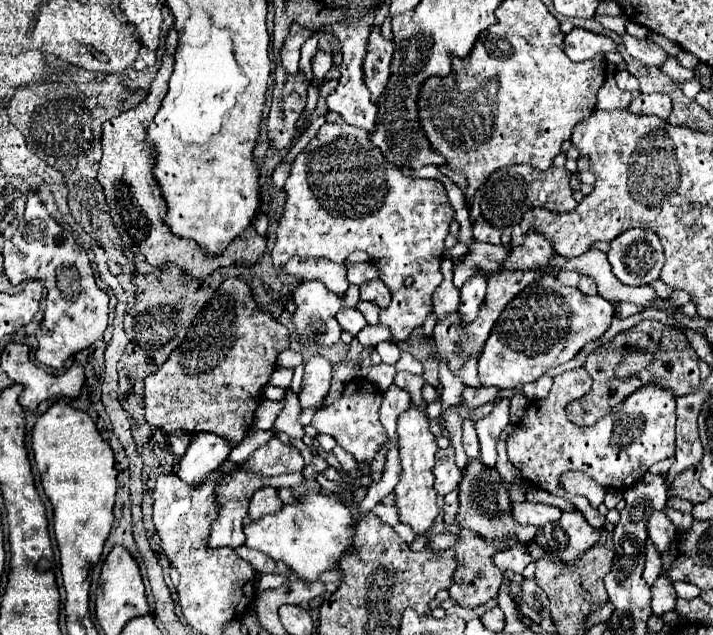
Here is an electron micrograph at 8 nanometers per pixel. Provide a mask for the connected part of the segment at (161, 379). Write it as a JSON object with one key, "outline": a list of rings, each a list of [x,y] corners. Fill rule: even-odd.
{"outline":[[[235,276],[223,280],[213,298],[203,306],[193,320],[185,340],[171,352],[167,362],[145,378],[145,418],[151,426],[163,432],[183,430],[189,434],[213,432],[227,436],[237,446],[243,436],[253,428],[253,416],[259,406],[259,392],[269,382],[269,376],[277,368],[279,352],[289,348],[289,330],[279,324],[271,314],[257,308],[251,298],[249,286]]]}

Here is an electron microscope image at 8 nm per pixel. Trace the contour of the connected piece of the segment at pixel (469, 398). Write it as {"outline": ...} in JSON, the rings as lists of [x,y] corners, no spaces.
{"outline":[[[479,386],[479,388],[465,388],[463,392],[463,404],[465,406],[481,406],[487,402],[493,402],[499,394],[499,388],[495,386]]]}

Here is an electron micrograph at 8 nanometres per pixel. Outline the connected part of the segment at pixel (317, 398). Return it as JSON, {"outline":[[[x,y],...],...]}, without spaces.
{"outline":[[[313,356],[305,362],[305,376],[301,384],[301,408],[317,408],[327,396],[331,384],[331,362],[323,356]]]}

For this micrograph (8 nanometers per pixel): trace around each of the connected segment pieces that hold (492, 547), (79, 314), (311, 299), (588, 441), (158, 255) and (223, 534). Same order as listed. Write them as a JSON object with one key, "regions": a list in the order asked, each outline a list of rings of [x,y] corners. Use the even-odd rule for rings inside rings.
{"regions":[[[[459,530],[459,542],[455,546],[455,552],[457,552],[457,560],[459,560],[459,572],[455,572],[455,584],[449,588],[449,594],[451,598],[459,604],[459,606],[465,606],[465,608],[477,608],[481,604],[485,604],[487,600],[491,598],[497,598],[499,596],[499,586],[503,584],[503,574],[501,570],[491,562],[491,554],[499,548],[503,548],[505,544],[515,544],[515,540],[509,540],[509,542],[503,542],[501,546],[489,542],[489,540],[483,540],[479,536],[471,536],[471,532],[463,532]]],[[[35,192],[29,194],[27,198],[27,208],[25,216],[17,226],[17,232],[13,238],[9,238],[3,246],[3,258],[5,258],[5,274],[11,280],[13,286],[29,280],[41,280],[47,288],[47,310],[41,322],[41,328],[37,330],[37,352],[35,360],[49,366],[49,368],[63,368],[65,360],[73,354],[77,354],[83,348],[89,348],[93,342],[103,338],[103,332],[107,328],[107,318],[109,318],[109,298],[107,294],[95,284],[93,270],[89,266],[87,254],[77,246],[73,240],[71,232],[63,230],[45,210],[43,202]]],[[[303,280],[295,292],[293,292],[293,302],[297,304],[297,312],[293,314],[293,322],[299,334],[299,342],[301,344],[311,344],[311,342],[319,342],[319,344],[335,344],[341,336],[341,326],[335,320],[335,314],[343,308],[343,306],[355,306],[359,302],[359,286],[349,284],[347,288],[347,296],[339,296],[335,292],[331,292],[323,282],[313,282],[313,280]]],[[[575,368],[553,378],[549,396],[529,404],[527,414],[513,426],[505,444],[509,460],[521,470],[525,480],[541,490],[567,498],[583,512],[593,528],[601,528],[605,518],[591,508],[587,498],[569,494],[559,478],[569,470],[579,470],[607,490],[625,490],[635,484],[651,464],[675,454],[675,394],[663,386],[659,390],[655,384],[645,384],[593,426],[577,426],[565,416],[565,404],[583,396],[585,390],[589,390],[589,374],[585,368]]],[[[171,26],[167,32],[167,38],[165,38],[165,52],[161,58],[161,66],[157,70],[157,76],[149,84],[145,98],[137,106],[103,122],[103,132],[101,132],[103,156],[99,160],[97,180],[103,186],[103,194],[105,194],[105,200],[109,204],[109,214],[113,218],[115,228],[119,228],[121,221],[123,221],[123,232],[119,228],[119,236],[123,242],[135,244],[141,250],[147,250],[147,262],[153,266],[173,262],[173,264],[181,266],[189,276],[205,278],[215,268],[229,266],[233,262],[255,264],[255,260],[265,252],[265,238],[259,236],[253,226],[249,226],[239,238],[235,238],[233,246],[227,246],[227,250],[223,254],[207,254],[195,240],[179,238],[165,224],[167,204],[165,204],[165,198],[161,194],[159,182],[153,178],[155,154],[153,154],[153,146],[147,142],[147,126],[153,120],[155,112],[161,106],[163,96],[169,90],[169,76],[173,74],[175,48],[177,48],[177,30]],[[125,233],[129,235],[129,238]]],[[[235,470],[231,476],[225,476],[221,480],[221,484],[217,486],[217,500],[219,500],[219,520],[215,520],[215,526],[211,526],[211,536],[209,536],[209,548],[221,548],[221,546],[229,546],[229,548],[237,548],[241,544],[245,544],[245,536],[243,536],[243,518],[247,516],[247,508],[249,508],[249,498],[261,488],[261,486],[270,486],[275,489],[281,487],[294,488],[299,486],[303,481],[302,472],[295,472],[287,475],[280,475],[269,478],[257,478],[255,474],[243,472],[243,470]]]]}

